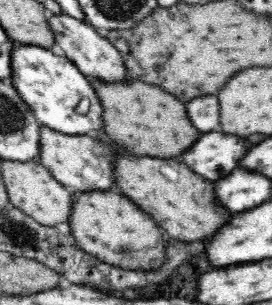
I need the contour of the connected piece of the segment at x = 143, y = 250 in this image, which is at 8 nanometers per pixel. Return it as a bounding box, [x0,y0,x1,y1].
[69,191,166,269]

